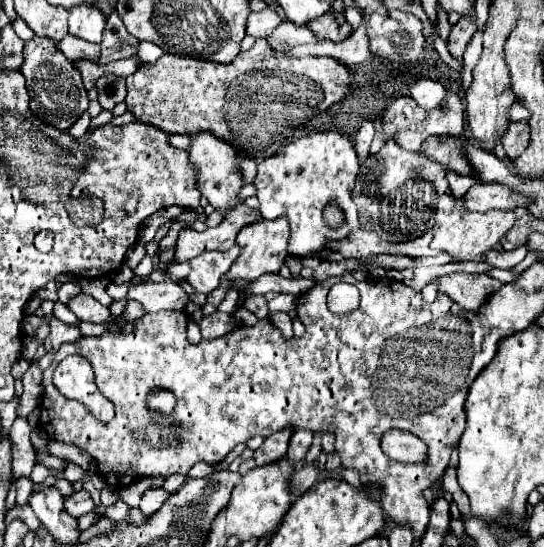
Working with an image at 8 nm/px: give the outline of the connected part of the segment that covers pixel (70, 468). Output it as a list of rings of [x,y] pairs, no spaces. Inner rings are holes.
[[[67,461],[67,465],[65,465],[65,471],[63,471],[63,477],[67,479],[67,481],[71,481],[71,483],[75,483],[75,481],[81,481],[83,483],[83,487],[91,493],[91,497],[94,501],[94,511],[99,512],[101,508],[101,499],[100,499],[100,491],[97,490],[93,483],[91,483],[91,477],[89,477],[89,473],[85,471],[85,469],[81,469],[79,465],[75,465],[73,461]]]

